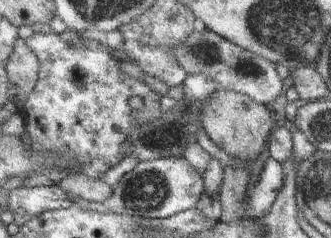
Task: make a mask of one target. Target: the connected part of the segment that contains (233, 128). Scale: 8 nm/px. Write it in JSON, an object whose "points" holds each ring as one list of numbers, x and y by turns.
{"points":[[222,89,215,92,211,98,207,98,201,110,201,120,206,134,215,145,232,158,243,158,248,162,263,154,272,136,273,118,269,109,252,97,233,90]]}

